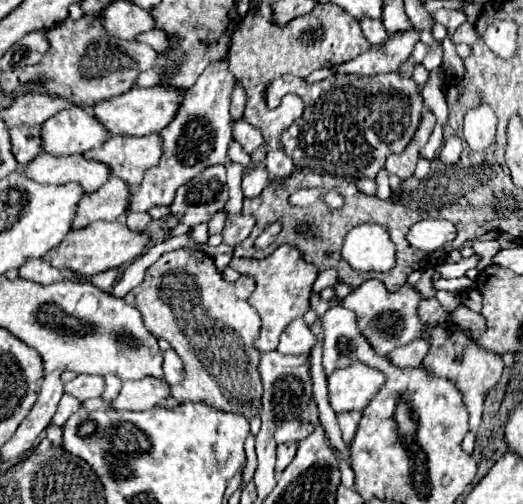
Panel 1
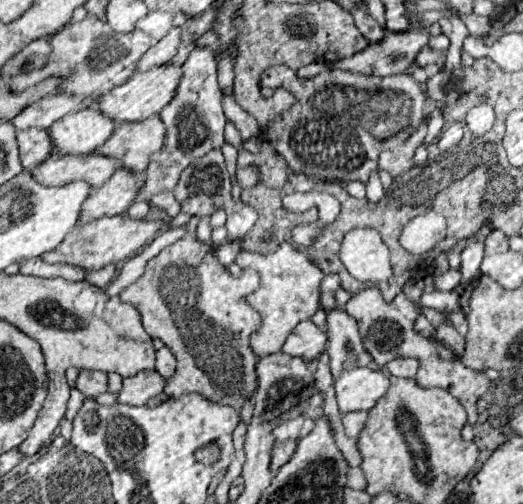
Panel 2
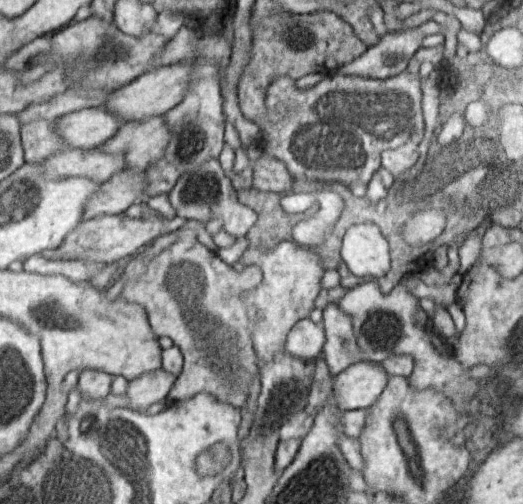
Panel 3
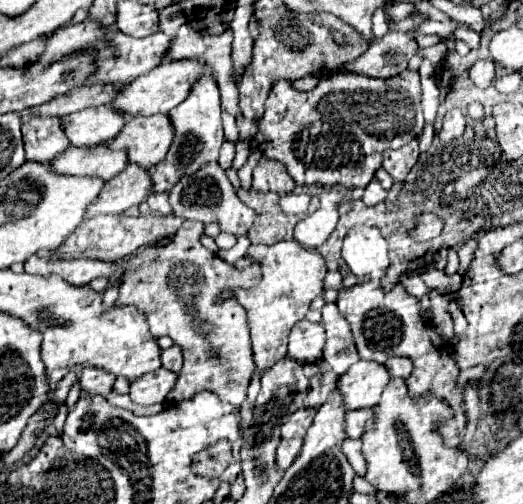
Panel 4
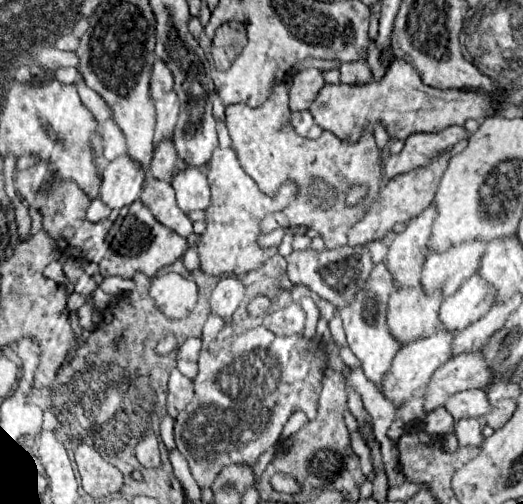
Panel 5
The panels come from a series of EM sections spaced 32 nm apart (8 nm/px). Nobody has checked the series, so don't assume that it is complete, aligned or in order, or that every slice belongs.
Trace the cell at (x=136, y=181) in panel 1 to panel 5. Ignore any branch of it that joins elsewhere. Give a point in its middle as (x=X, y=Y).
(x=411, y=314)

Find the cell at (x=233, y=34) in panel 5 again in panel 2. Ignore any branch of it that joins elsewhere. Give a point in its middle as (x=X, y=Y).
(x=206, y=455)

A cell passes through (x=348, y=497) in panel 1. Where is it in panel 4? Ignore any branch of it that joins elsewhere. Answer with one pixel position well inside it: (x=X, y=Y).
(x=366, y=503)

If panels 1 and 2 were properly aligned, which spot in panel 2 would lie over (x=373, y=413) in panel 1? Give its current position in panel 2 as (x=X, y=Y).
(x=376, y=413)

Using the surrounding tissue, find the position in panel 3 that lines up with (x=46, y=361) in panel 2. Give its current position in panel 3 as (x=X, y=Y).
(x=46, y=364)

